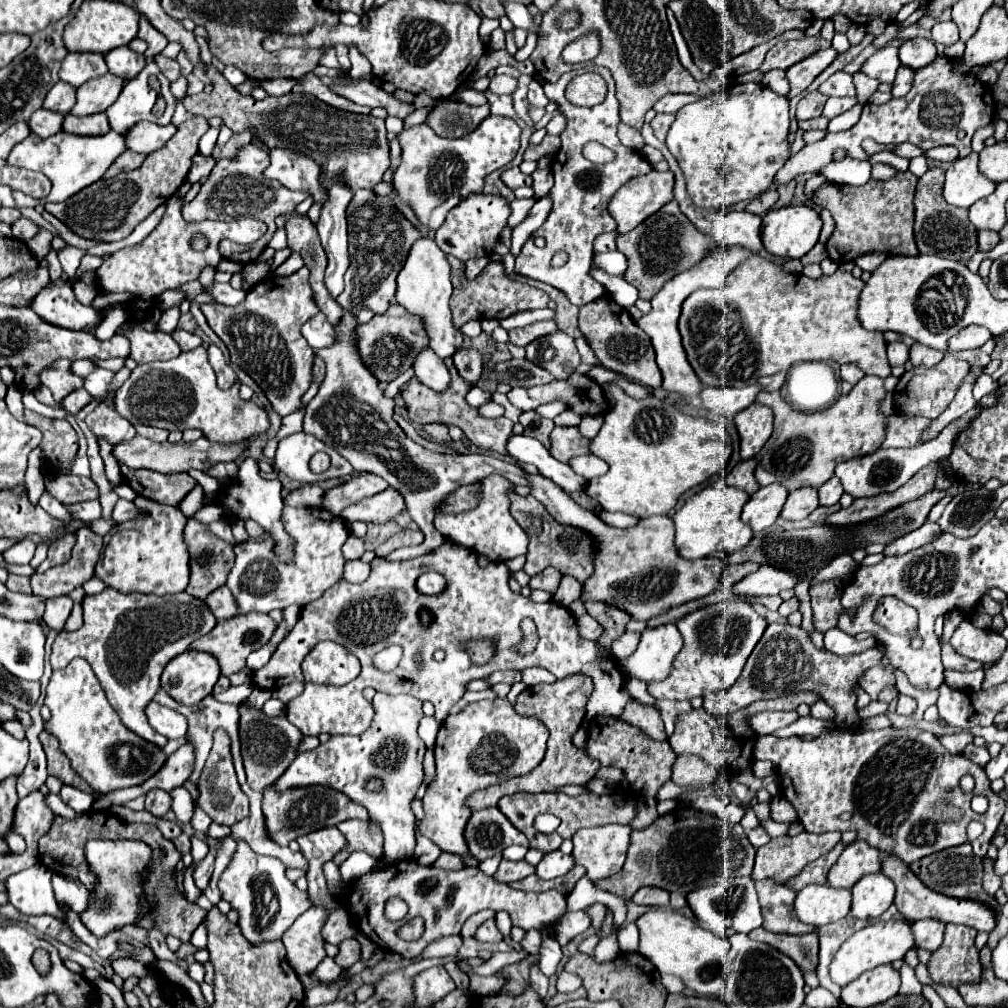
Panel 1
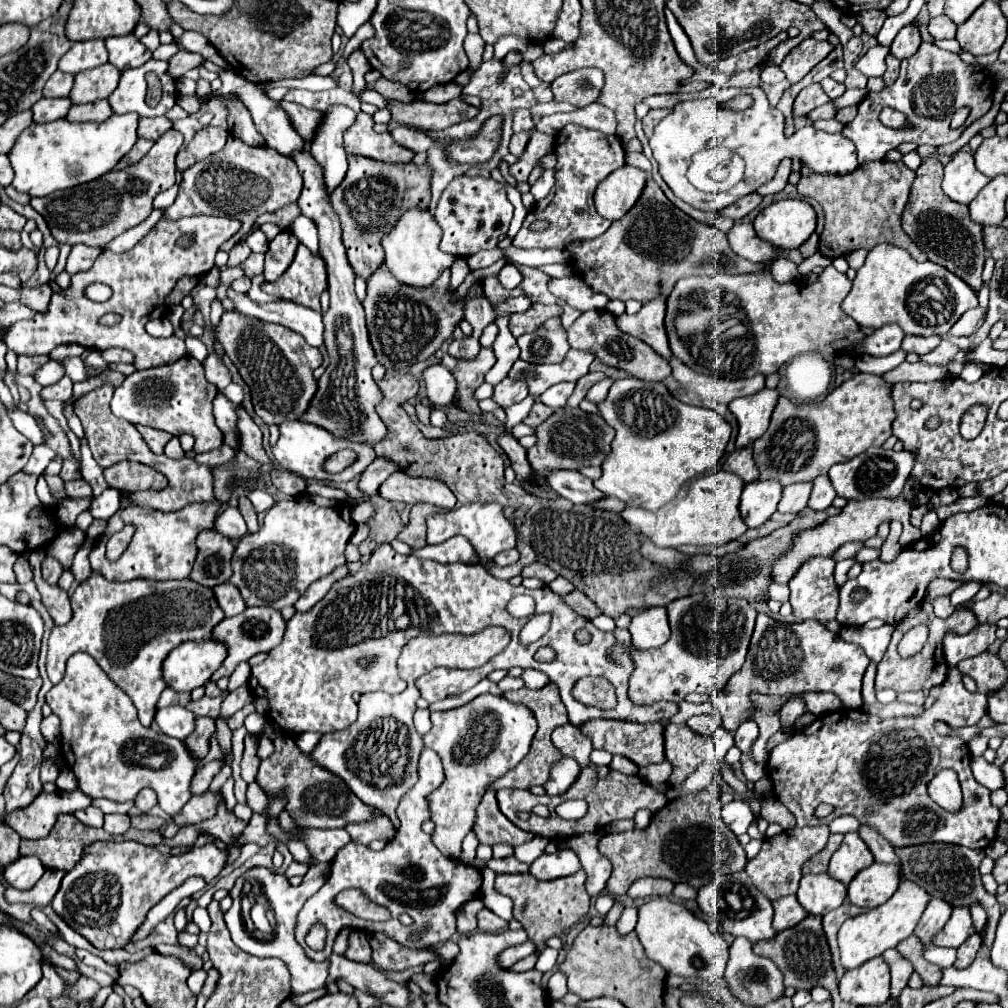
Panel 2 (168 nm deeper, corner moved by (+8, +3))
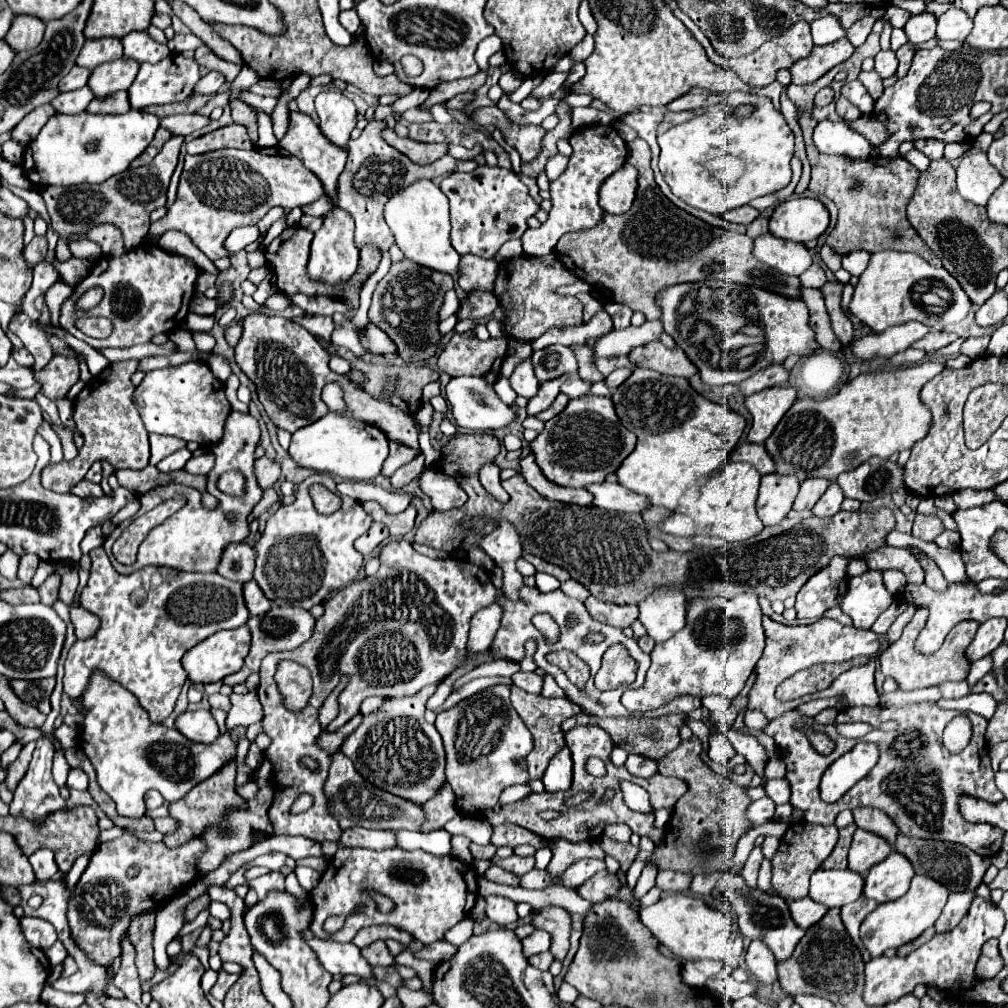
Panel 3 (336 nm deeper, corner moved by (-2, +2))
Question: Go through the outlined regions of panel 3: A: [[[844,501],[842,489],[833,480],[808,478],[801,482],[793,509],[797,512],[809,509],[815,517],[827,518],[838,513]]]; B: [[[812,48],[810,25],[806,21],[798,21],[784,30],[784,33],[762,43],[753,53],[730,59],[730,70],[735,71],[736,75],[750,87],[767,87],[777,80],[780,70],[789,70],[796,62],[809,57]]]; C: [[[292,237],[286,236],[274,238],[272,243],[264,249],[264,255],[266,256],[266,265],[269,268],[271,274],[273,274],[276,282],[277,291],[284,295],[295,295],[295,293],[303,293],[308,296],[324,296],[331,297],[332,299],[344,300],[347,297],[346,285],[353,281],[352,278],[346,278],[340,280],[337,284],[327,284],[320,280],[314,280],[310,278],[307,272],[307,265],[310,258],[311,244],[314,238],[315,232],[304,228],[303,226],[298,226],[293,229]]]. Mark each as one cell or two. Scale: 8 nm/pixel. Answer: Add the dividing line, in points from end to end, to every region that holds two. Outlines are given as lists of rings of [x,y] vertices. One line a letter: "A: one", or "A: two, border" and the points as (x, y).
A: two, border (833, 482), (817, 499), (811, 510)
B: one
C: one

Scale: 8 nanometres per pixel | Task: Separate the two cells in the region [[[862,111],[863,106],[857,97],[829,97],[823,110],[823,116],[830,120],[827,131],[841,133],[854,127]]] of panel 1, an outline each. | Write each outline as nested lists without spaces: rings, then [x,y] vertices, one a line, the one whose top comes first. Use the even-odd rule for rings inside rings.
[[[829,97],[825,103],[823,116],[831,120],[848,111],[848,109],[852,109],[858,103],[857,97]]]
[[[858,103],[848,109],[848,111],[837,115],[836,117],[830,120],[830,123],[827,127],[827,131],[830,133],[841,133],[841,131],[846,131],[851,127],[854,127],[858,120],[860,120],[861,114],[863,111],[863,106],[861,103]]]

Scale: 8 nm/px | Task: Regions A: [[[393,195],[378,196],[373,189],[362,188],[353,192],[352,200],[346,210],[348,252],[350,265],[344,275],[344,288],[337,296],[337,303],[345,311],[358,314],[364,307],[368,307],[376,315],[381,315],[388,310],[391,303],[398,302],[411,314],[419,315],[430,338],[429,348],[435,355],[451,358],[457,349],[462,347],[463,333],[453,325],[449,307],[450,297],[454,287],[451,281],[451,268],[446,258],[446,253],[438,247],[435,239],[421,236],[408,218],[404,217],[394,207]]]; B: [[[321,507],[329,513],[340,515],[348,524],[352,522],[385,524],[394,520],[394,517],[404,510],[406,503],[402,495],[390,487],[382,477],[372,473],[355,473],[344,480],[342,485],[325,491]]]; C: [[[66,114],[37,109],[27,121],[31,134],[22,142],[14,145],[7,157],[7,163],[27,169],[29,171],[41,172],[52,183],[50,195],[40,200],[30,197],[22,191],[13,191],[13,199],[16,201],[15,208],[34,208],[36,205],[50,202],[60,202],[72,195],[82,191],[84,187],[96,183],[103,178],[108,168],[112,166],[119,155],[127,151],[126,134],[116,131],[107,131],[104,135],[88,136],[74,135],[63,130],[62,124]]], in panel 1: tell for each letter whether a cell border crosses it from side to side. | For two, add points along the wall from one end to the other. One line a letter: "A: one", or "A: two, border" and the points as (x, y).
A: two, border (421, 236), (409, 247), (406, 258), (397, 273), (395, 301)
B: two, border (389, 487), (350, 504), (340, 514)
C: two, border (63, 130), (45, 137), (36, 135), (33, 132), (31, 133)

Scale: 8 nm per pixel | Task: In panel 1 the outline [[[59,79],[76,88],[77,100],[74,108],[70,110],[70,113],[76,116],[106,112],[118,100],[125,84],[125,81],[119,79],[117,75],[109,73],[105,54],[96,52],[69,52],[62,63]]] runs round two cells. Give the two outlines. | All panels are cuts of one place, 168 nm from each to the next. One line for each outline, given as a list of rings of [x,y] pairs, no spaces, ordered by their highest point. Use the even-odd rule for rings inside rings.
[[[69,52],[62,63],[59,79],[77,88],[108,72],[105,54]]]
[[[109,72],[76,88],[77,100],[70,113],[76,116],[106,112],[118,97],[125,81]]]

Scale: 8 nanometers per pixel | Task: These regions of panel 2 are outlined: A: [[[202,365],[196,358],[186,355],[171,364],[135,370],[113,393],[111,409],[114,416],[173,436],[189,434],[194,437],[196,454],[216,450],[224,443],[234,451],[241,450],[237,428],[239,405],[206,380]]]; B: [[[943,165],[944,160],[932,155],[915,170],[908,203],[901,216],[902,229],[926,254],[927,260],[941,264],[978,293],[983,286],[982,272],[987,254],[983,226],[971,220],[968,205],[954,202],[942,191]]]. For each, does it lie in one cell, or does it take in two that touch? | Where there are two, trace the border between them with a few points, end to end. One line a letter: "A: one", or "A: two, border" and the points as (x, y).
A: two, border (217, 391), (212, 401), (212, 414), (219, 435), (225, 442)
B: one

